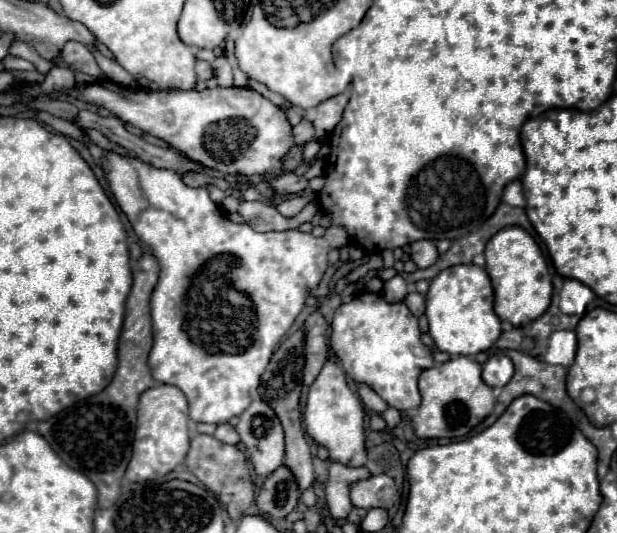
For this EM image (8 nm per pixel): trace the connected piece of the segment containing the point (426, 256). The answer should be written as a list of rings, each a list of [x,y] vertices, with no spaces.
[[[428,239],[414,241],[410,245],[410,255],[412,255],[412,261],[418,265],[418,269],[426,269],[438,261],[438,249]]]

